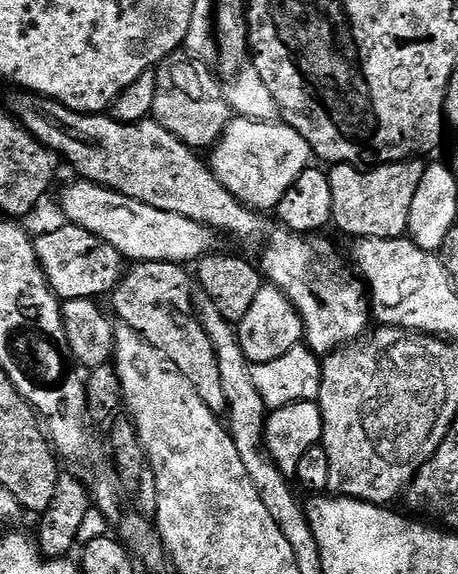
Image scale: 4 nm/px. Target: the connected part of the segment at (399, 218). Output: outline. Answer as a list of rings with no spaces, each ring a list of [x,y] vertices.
[[[409,159],[393,161],[391,165],[377,165],[375,167],[360,168],[355,165],[331,166],[328,178],[330,191],[334,195],[332,208],[332,225],[342,232],[349,233],[352,239],[398,239],[408,232],[410,223],[410,207],[414,203],[414,195],[418,195],[418,183],[422,183],[426,165],[423,160]]]

